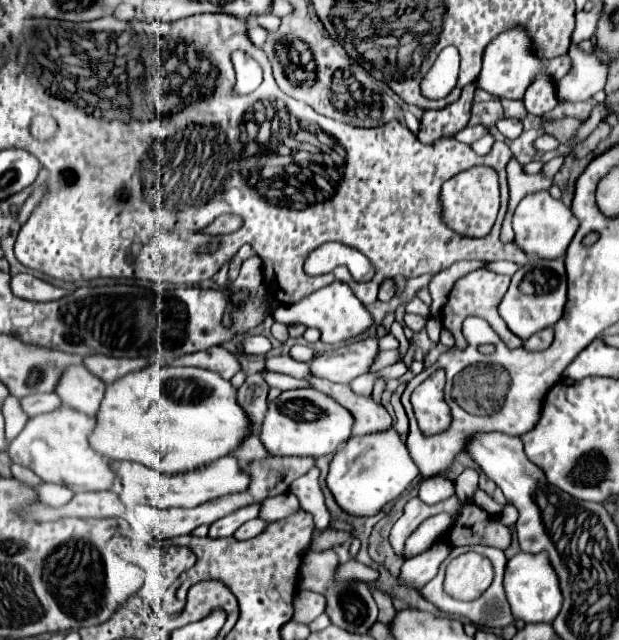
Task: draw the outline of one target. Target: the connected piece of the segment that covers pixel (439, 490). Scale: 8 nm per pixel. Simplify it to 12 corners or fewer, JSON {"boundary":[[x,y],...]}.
{"boundary":[[431,476],[419,484],[419,500],[429,505],[449,498],[454,482]]}

